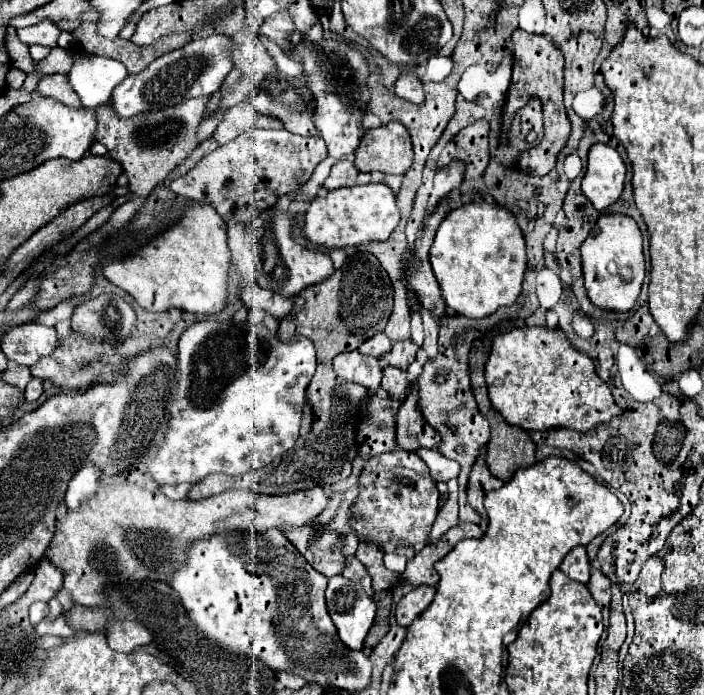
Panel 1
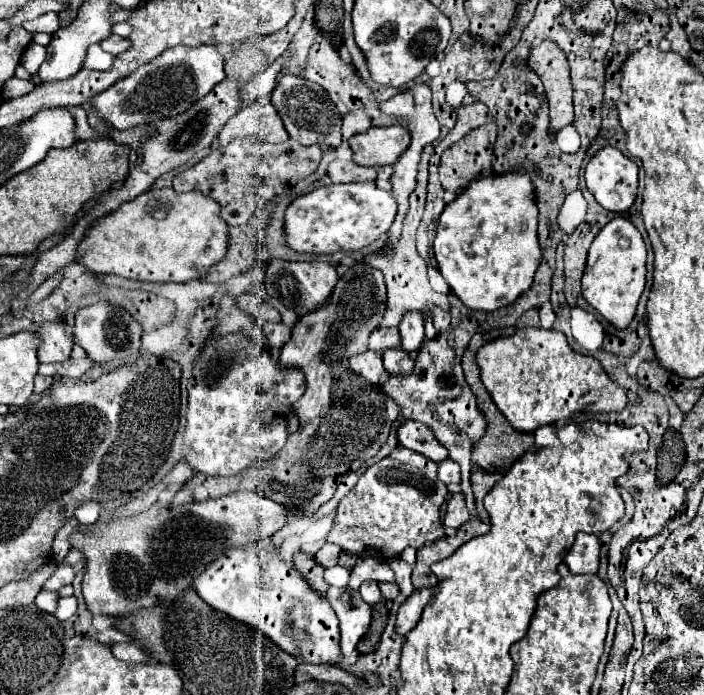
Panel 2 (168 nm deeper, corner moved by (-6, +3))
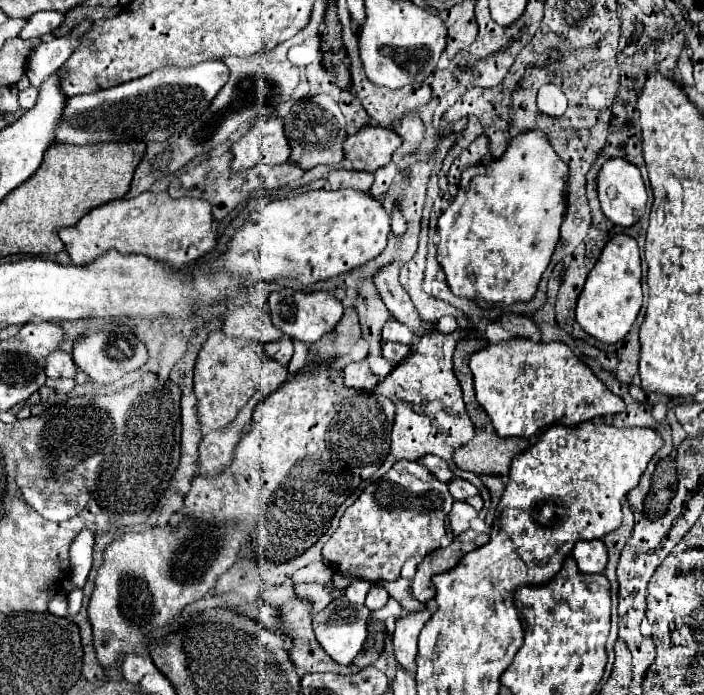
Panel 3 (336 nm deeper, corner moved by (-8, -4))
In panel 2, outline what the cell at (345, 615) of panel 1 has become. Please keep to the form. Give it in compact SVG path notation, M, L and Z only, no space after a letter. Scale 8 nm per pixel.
M330 586L326 594L328 604L340 620L340 650L342 656L350 656L356 650L358 640L368 632L372 608L360 598L358 590Z

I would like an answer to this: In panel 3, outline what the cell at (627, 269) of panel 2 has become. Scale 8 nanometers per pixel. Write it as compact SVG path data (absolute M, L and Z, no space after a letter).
M616 233L606 247L602 249L600 259L594 269L588 273L586 285L578 297L576 321L586 333L596 337L602 343L622 341L632 323L638 317L642 307L642 267L640 267L640 249L634 237L626 233Z

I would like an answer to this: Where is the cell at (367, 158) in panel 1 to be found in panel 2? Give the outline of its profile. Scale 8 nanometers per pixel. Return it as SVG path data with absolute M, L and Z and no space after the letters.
M402 124L368 128L362 134L354 134L348 140L354 162L362 166L390 166L408 148L410 132Z

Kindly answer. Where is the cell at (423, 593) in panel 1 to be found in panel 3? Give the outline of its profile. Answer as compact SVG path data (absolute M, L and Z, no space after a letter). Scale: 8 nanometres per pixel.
M426 607L418 613L408 613L396 621L396 631L392 635L392 647L394 647L394 655L396 655L398 663L408 671L414 671L414 667L416 667L414 659L416 659L418 635L420 635L424 623L430 619L430 615L432 615L432 611Z

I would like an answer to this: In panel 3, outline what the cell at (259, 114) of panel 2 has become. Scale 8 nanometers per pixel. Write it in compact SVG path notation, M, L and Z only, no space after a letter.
M262 117L262 119L256 119L248 133L244 133L240 139L236 139L232 145L230 145L230 153L234 155L234 161L232 161L232 169L250 169L258 163L270 163L270 165L280 165L284 161L290 159L290 145L284 137L284 123L282 119L278 117Z

